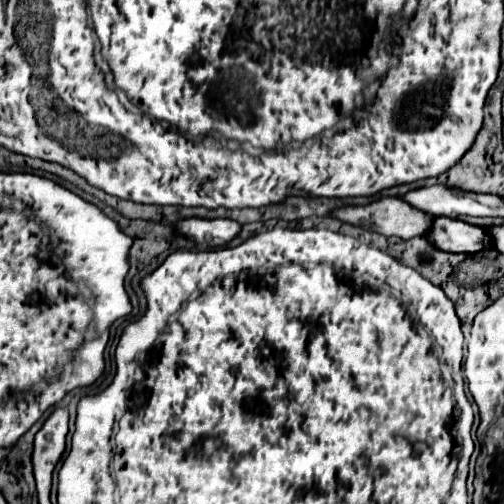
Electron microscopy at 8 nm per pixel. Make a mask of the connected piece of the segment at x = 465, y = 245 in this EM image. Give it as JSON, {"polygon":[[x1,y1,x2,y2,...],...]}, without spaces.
{"polygon":[[437,218,433,220,429,232,425,238,439,250,445,252,479,252,491,246,489,236,485,234,483,228,471,226,461,220,453,218]]}

